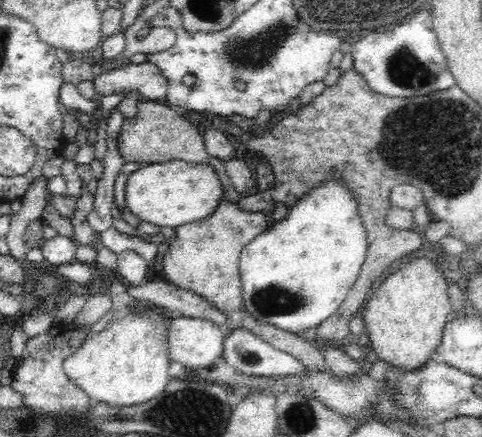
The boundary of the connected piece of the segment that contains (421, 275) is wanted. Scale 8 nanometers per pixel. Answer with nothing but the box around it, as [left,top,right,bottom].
[361,257,453,371]

